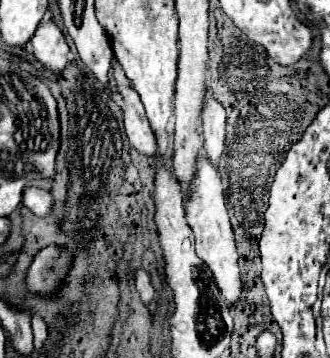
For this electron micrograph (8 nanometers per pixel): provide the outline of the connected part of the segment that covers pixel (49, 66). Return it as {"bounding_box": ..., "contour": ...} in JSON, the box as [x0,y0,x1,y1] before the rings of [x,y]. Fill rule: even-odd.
{"bounding_box":[32,18,70,80],"contour":[[[46,18],[32,36],[32,48],[34,48],[34,58],[42,62],[44,70],[56,80],[62,78],[62,72],[68,66],[70,48],[64,40],[62,30],[50,18]]]}

